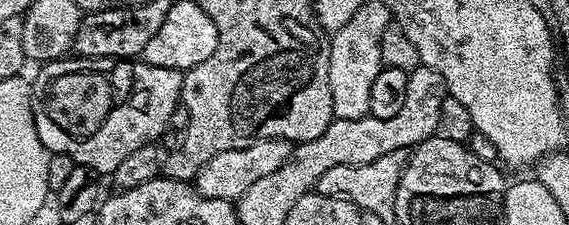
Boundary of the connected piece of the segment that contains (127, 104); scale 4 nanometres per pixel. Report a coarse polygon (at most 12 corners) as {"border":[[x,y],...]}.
{"border":[[48,60],[37,138],[97,174],[158,141],[183,72]]}

